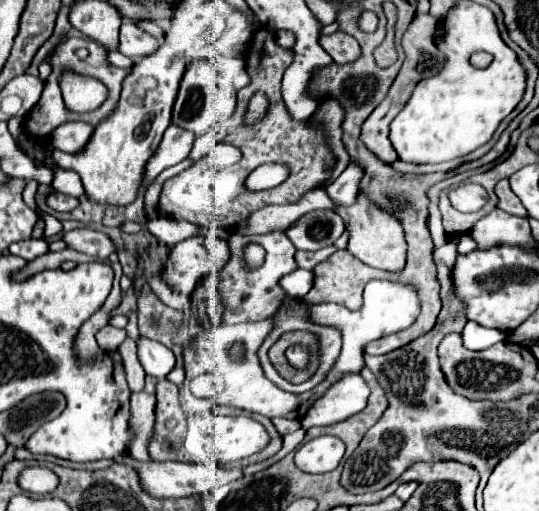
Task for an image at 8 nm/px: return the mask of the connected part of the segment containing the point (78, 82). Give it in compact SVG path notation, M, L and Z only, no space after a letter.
M65 73L61 77L61 91L65 105L77 113L97 109L107 97L107 88L103 83L92 77L79 77L73 73Z

